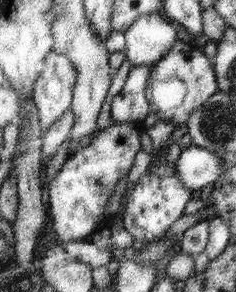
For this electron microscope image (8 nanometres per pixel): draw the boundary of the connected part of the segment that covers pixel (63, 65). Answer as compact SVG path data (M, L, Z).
M55 51L45 58L45 68L34 84L33 100L38 108L42 133L72 107L78 73L65 54Z

